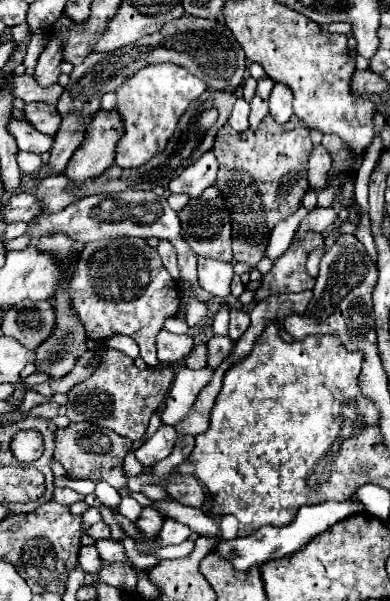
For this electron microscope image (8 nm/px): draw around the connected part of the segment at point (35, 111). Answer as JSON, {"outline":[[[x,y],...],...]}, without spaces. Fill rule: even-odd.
{"outline":[[[28,103],[24,107],[26,121],[30,121],[40,133],[48,133],[48,137],[56,137],[60,129],[60,113],[54,105],[48,103]]]}

